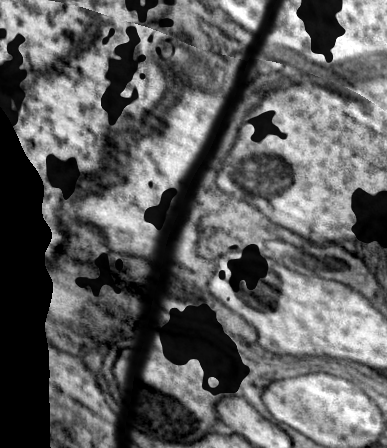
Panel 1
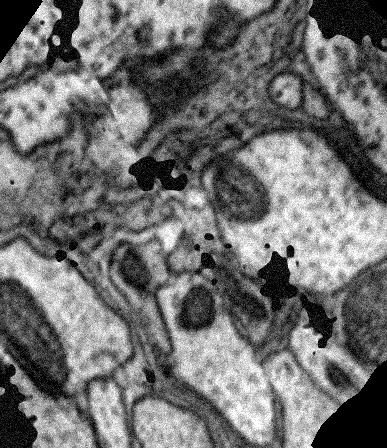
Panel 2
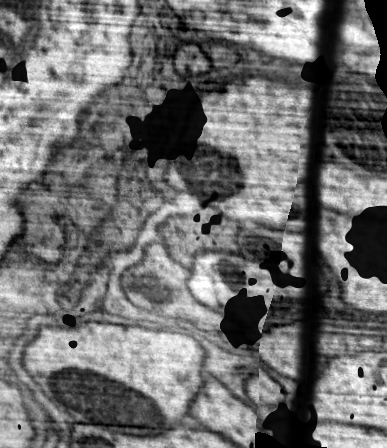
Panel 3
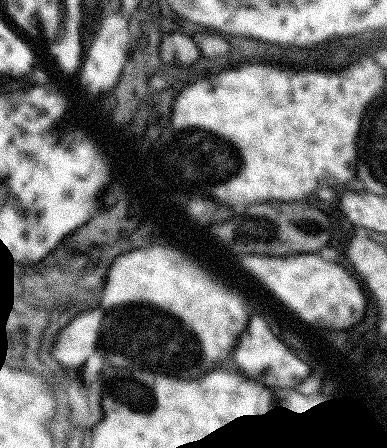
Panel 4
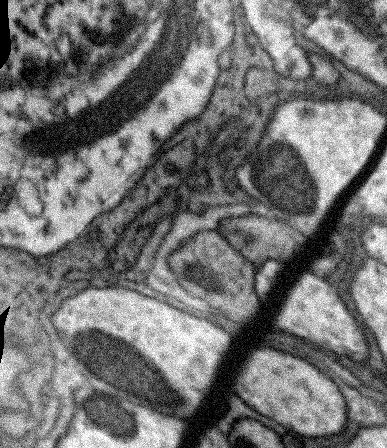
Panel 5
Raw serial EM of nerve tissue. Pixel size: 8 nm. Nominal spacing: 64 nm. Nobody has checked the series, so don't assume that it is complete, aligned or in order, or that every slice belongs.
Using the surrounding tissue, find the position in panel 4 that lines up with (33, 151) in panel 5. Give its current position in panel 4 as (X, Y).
(18, 157)

